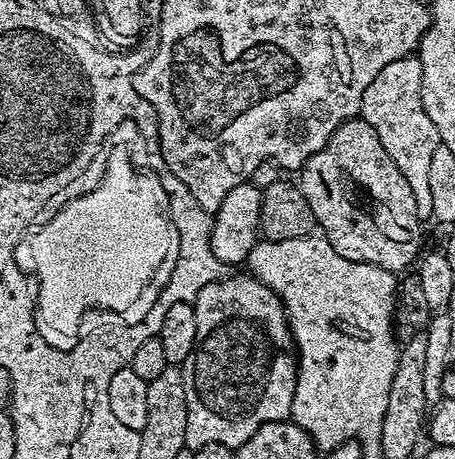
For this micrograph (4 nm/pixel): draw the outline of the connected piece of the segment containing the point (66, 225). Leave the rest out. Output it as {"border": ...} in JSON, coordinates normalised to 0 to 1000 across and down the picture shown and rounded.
{"border":[[[275,327],[242,329],[240,357],[218,405],[121,464],[90,490],[81,523],[73,523],[73,532],[48,534],[46,549],[40,549],[46,575],[55,575],[55,584],[81,584],[81,601],[90,601],[77,651],[86,658],[90,715],[99,715],[95,732],[108,732],[108,741],[116,741],[116,749],[134,749],[134,758],[152,758],[152,749],[160,749],[160,706],[196,684],[196,662],[248,662],[248,671],[275,671],[275,662],[310,636],[310,619],[327,610],[327,593],[336,593],[336,584],[345,584],[345,575],[389,540],[389,505],[380,505],[385,490],[354,471],[354,462],[363,462],[363,444],[354,444],[354,410],[345,410],[345,392],[301,383],[301,375],[284,366],[284,338]]]}

